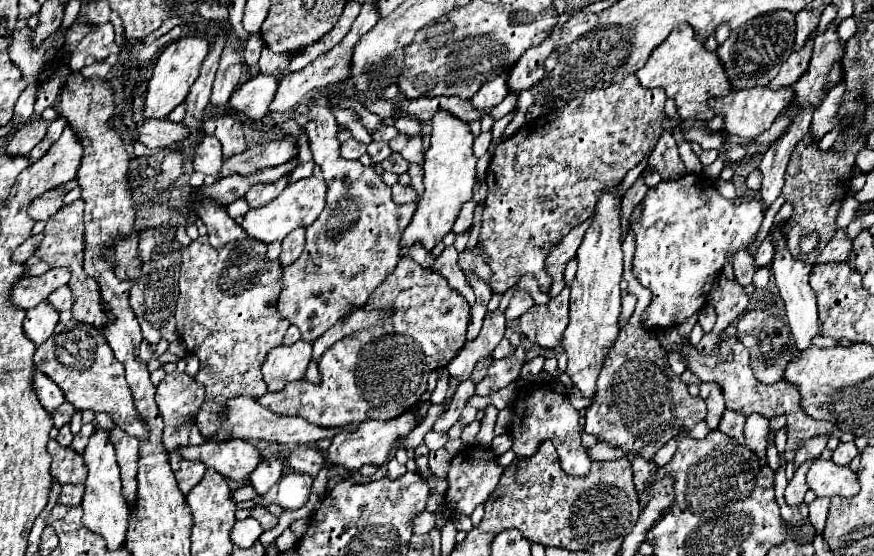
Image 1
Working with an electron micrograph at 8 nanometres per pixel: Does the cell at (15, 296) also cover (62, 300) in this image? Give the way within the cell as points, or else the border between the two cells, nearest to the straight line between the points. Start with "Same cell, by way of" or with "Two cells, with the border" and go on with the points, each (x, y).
Two cells, with the border (46, 301), (46, 299), (48, 299), (49, 297), (49, 294), (53, 293), (53, 290), (56, 290), (58, 287), (67, 285)

